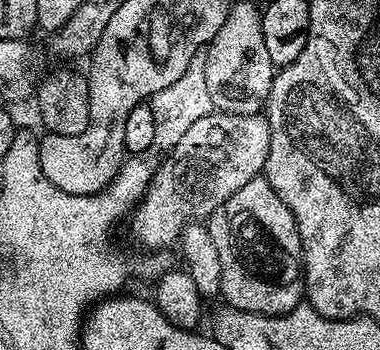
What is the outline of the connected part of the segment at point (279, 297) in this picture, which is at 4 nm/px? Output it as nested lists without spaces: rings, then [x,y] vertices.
[[[259,175],[246,182],[246,186],[242,186],[242,190],[234,193],[217,212],[212,213],[206,223],[210,238],[214,238],[214,250],[218,250],[218,266],[222,268],[220,296],[227,307],[259,316],[287,316],[301,303],[304,286],[300,235],[295,220],[268,179]]]

